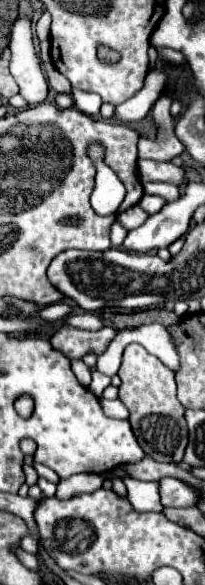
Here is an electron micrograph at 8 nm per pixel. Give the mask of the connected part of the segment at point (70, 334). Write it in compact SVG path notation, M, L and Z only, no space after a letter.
M62 325L62 329L58 329L50 337L50 345L56 351L64 353L68 359L82 359L90 351L94 351L96 355L104 353L114 333L116 329L110 325L104 325L98 331L80 331L70 325Z

